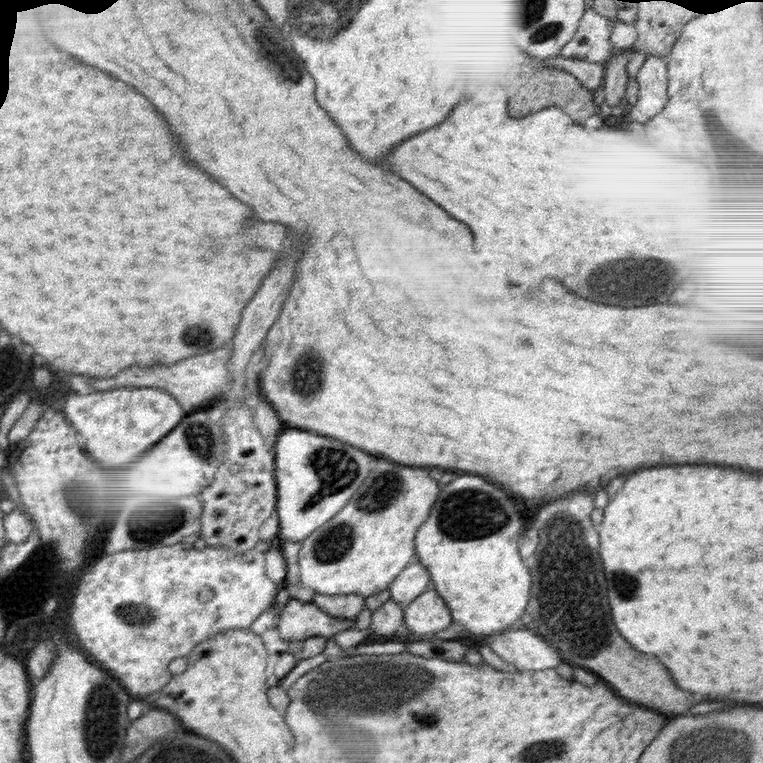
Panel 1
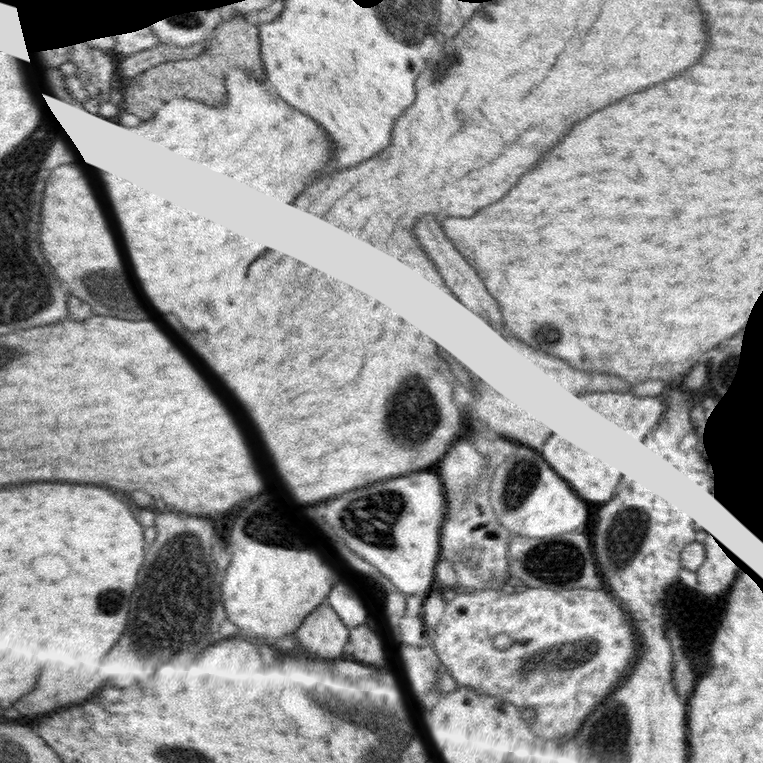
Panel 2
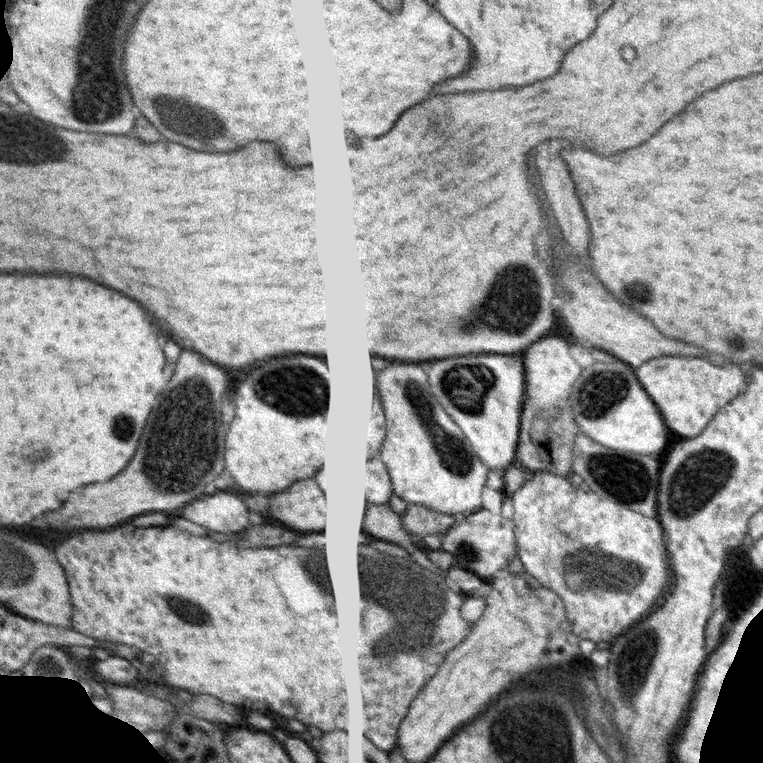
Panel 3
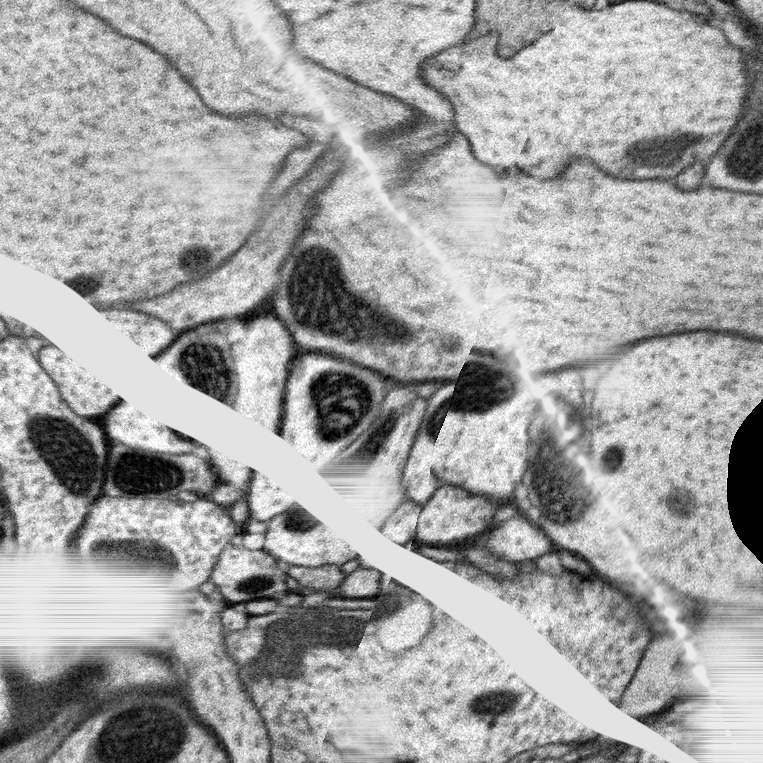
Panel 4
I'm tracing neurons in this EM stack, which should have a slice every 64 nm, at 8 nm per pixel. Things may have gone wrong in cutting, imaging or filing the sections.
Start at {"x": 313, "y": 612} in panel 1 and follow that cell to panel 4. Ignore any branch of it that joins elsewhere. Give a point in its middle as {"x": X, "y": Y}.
{"x": 245, "y": 576}

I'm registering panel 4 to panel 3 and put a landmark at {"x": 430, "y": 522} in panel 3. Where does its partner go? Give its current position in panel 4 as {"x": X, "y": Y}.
{"x": 307, "y": 572}

